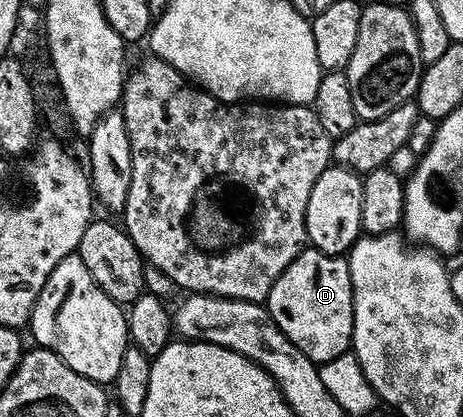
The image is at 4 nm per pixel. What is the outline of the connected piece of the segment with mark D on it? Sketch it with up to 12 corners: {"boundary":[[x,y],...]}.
{"boundary":[[305,248],[265,305],[311,362],[352,349],[346,257]]}

